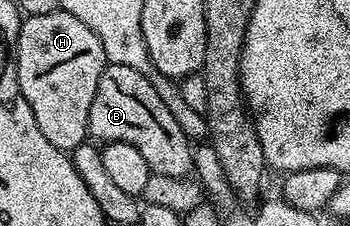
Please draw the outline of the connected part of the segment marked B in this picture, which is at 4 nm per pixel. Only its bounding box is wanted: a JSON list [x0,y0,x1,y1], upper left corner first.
[88,64,193,178]

